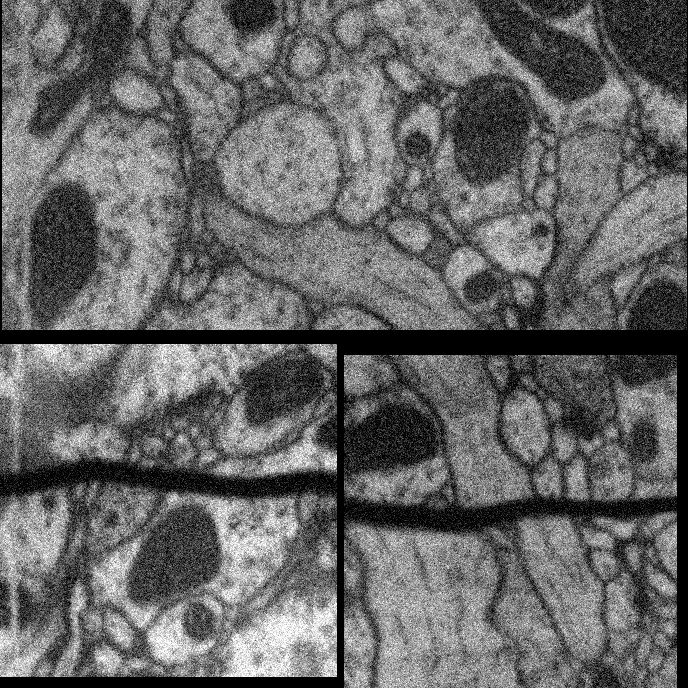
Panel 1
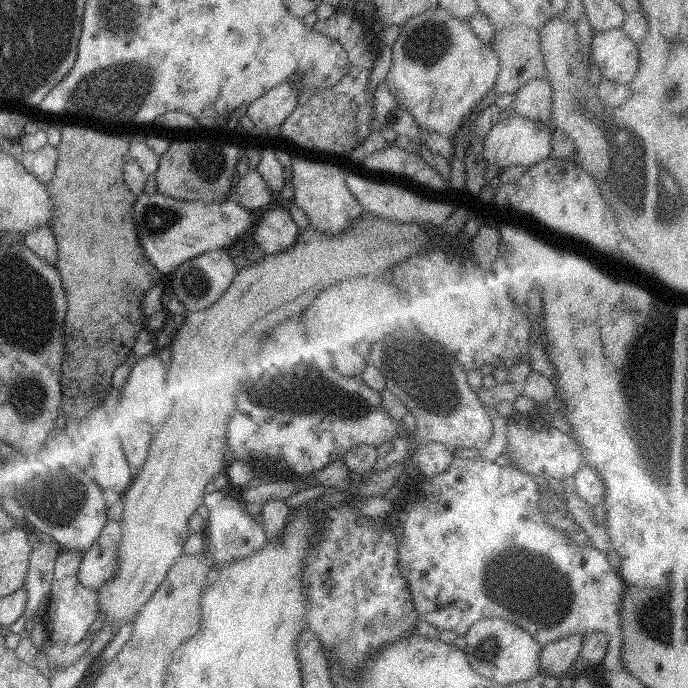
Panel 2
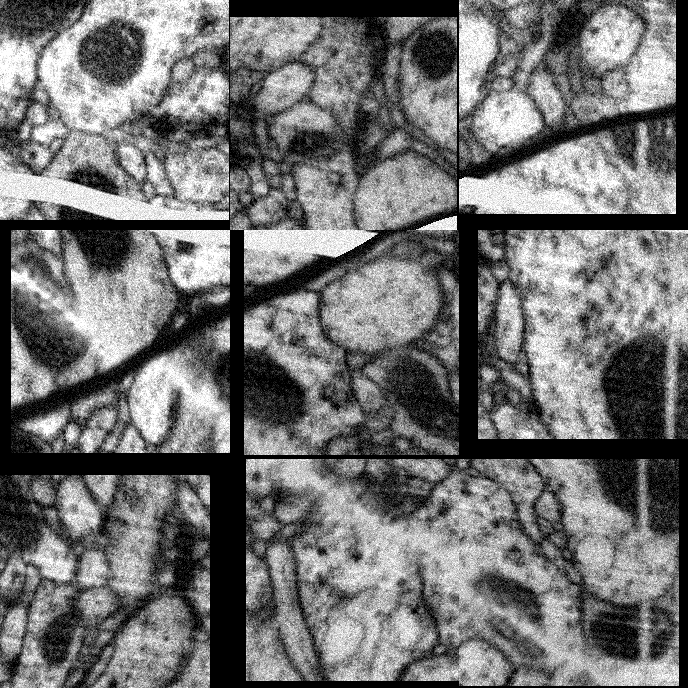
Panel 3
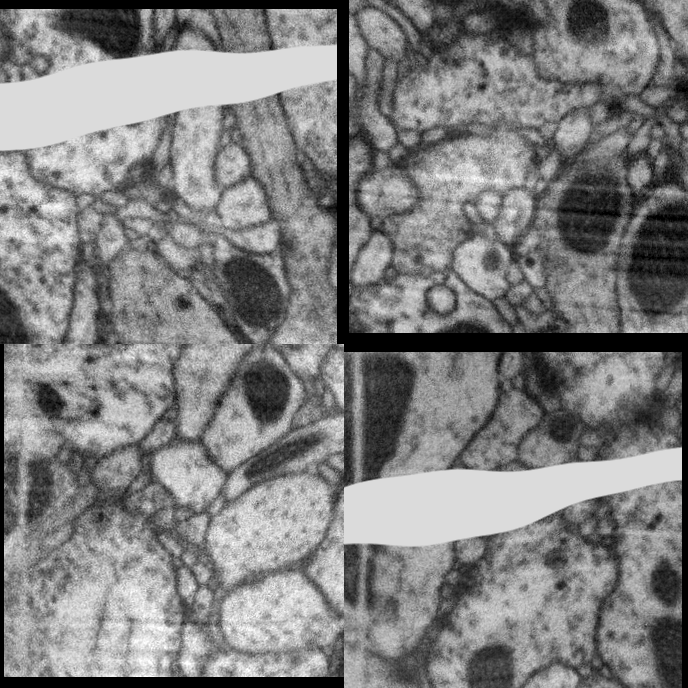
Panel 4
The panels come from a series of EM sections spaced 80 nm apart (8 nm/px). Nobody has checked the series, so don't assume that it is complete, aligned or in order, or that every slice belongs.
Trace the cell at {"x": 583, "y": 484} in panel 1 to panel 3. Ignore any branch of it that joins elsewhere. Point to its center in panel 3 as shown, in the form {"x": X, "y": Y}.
{"x": 80, "y": 513}

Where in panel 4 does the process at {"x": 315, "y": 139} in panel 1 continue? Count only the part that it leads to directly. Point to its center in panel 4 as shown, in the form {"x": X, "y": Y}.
{"x": 278, "y": 522}

